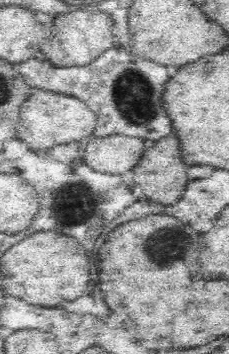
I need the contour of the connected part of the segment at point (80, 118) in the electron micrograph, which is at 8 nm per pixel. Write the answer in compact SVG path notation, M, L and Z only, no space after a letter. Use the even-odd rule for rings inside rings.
M33 89L21 105L21 120L17 122L16 138L29 144L31 150L49 150L53 146L72 142L84 143L96 130L97 115L85 102L74 96Z

